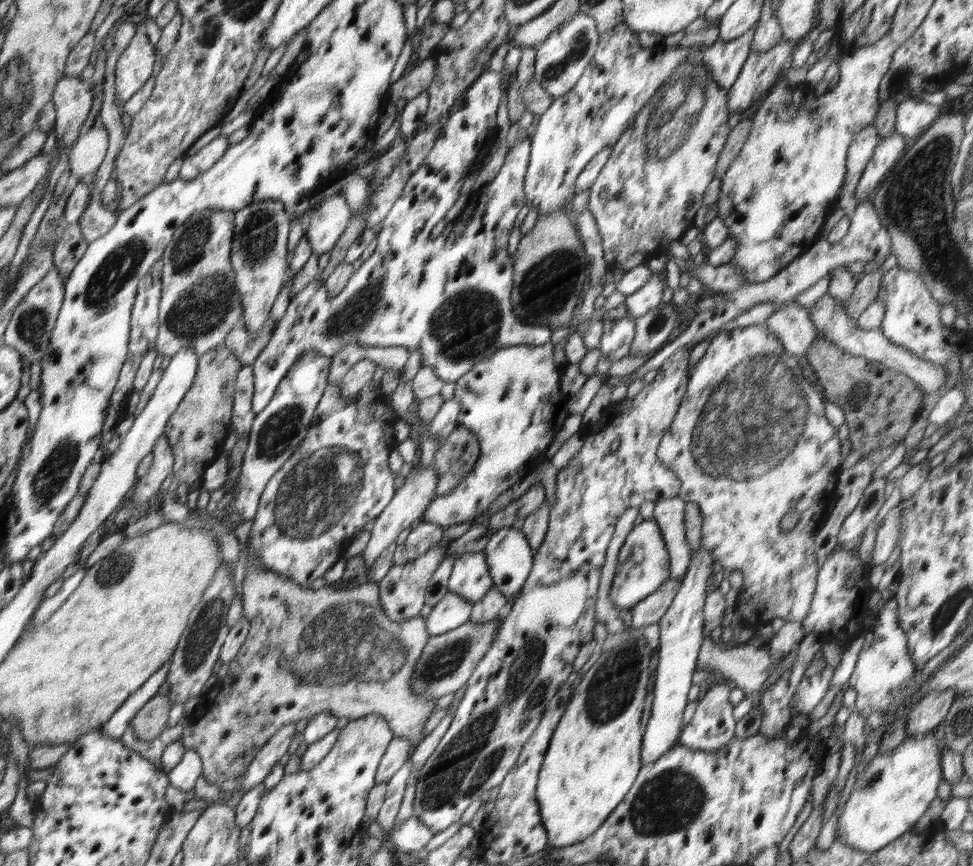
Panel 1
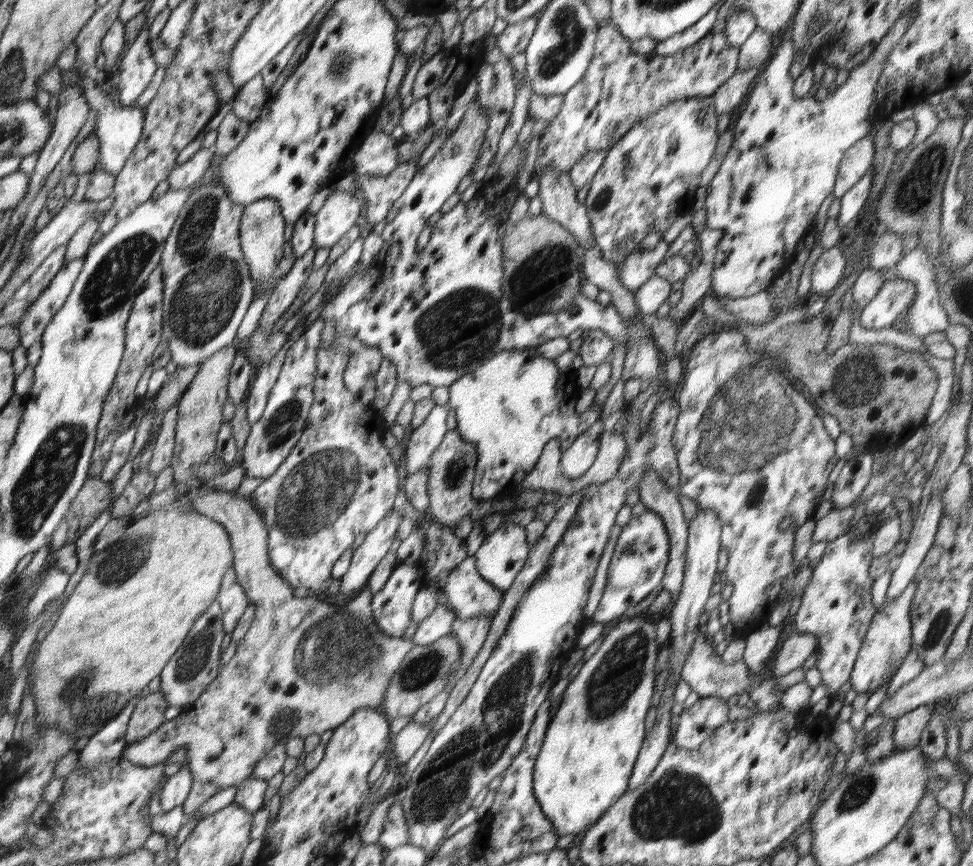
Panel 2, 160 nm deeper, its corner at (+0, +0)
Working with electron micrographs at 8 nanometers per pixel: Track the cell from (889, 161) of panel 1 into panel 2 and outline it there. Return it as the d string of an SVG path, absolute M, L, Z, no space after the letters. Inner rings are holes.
M871 168L852 188L849 188L842 198L840 198L840 212L837 216L839 226L848 229L852 222L860 214L861 208L864 206L868 196L870 196L872 178Z

